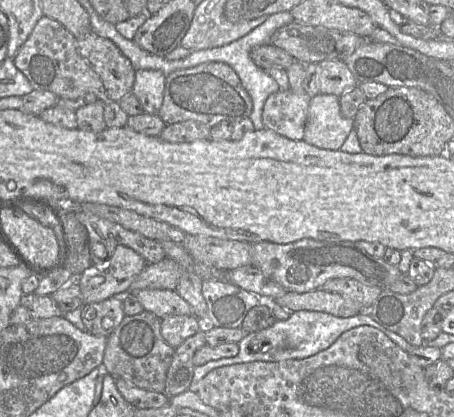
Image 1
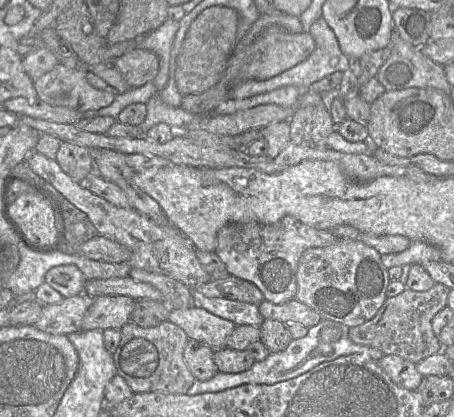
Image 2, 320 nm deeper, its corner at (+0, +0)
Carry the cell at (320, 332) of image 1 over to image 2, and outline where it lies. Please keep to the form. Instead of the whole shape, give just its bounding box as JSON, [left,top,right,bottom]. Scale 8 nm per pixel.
[187,319,384,394]

